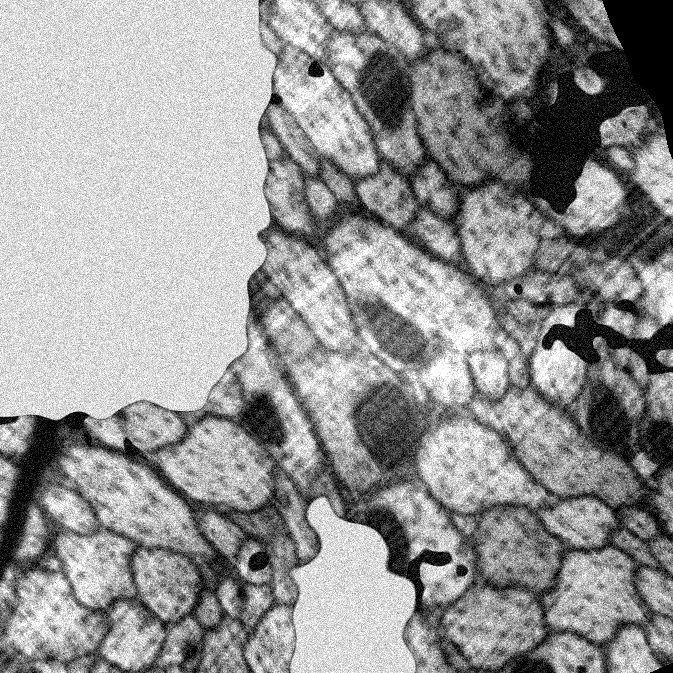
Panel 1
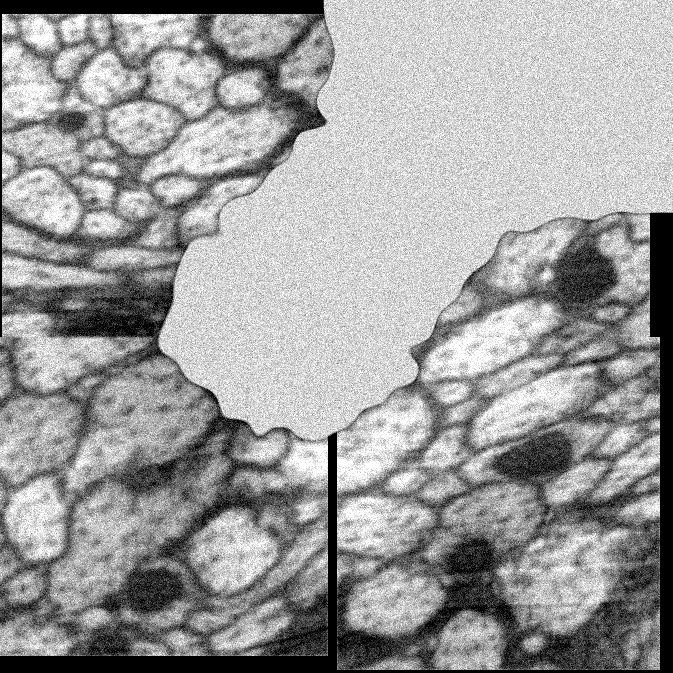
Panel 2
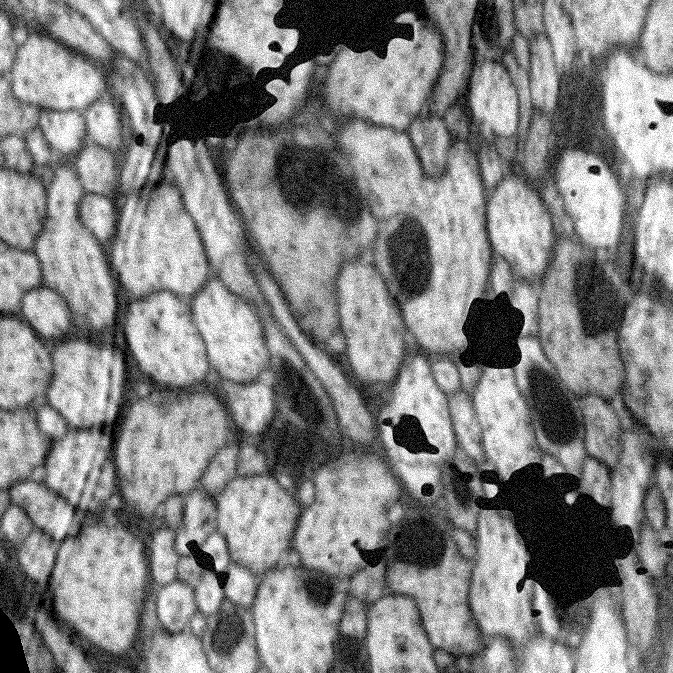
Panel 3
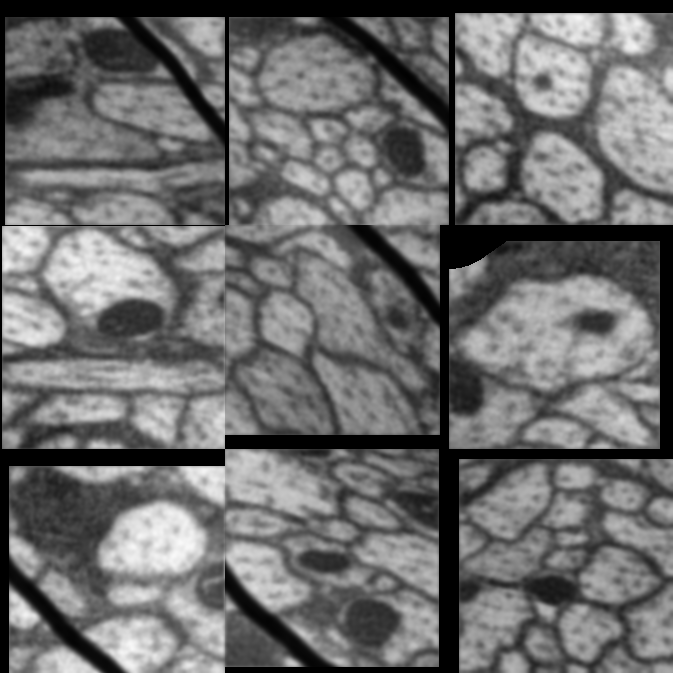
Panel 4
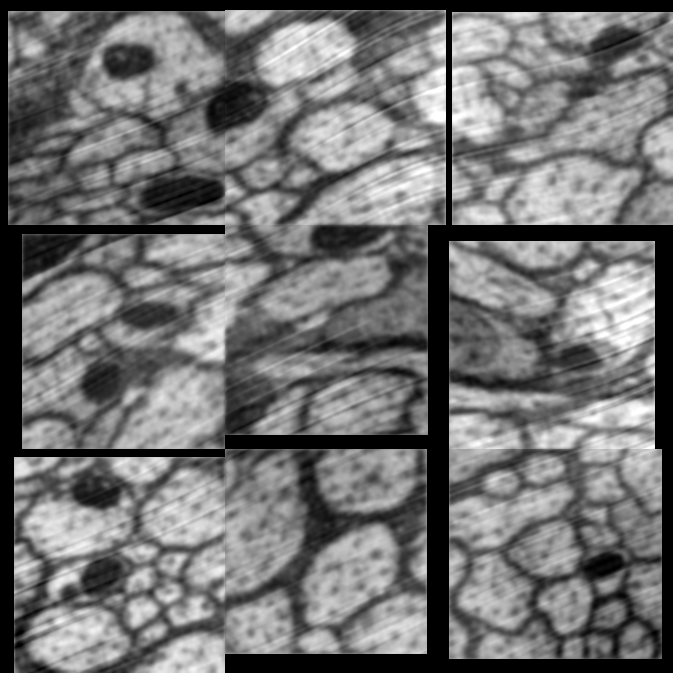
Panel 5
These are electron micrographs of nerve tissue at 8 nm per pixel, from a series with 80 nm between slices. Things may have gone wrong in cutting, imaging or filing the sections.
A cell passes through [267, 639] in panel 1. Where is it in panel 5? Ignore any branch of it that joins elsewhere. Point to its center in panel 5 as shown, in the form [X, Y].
[652, 466]

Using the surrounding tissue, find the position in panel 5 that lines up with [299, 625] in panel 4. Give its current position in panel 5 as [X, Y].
[165, 380]

